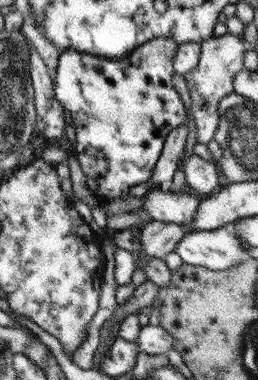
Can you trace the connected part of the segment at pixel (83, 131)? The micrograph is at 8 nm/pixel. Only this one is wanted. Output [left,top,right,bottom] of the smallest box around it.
[54,39,188,200]

